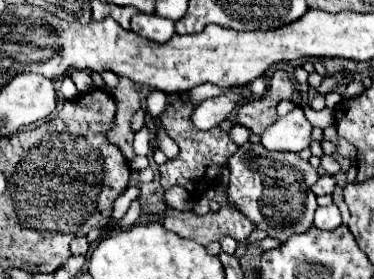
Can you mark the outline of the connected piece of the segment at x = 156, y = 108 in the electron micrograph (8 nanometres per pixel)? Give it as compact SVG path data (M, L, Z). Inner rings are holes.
M152 90L150 96L146 98L146 110L148 110L154 118L158 118L166 106L168 106L168 98L166 98L166 94L160 92L160 90Z

